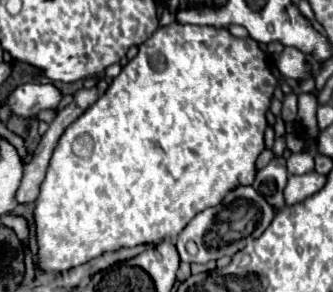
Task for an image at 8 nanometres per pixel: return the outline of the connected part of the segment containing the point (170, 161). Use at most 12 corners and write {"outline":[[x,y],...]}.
{"outline":[[156,28],[62,134],[34,270],[174,238],[254,182],[276,78]]}

